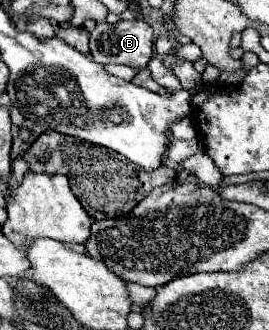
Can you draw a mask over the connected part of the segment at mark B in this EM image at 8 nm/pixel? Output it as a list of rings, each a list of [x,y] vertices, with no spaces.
[[[119,20],[117,24],[101,22],[91,32],[91,56],[99,64],[125,64],[143,70],[153,56],[153,30],[145,20]]]

